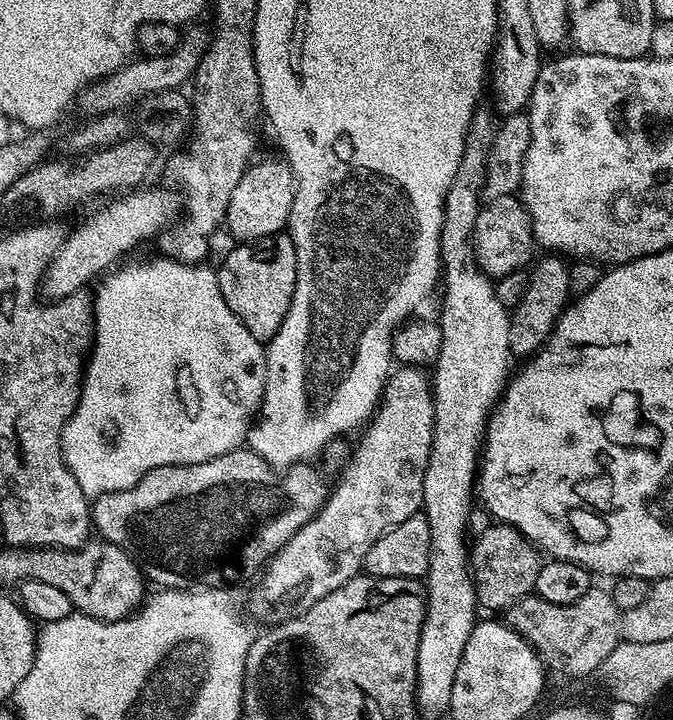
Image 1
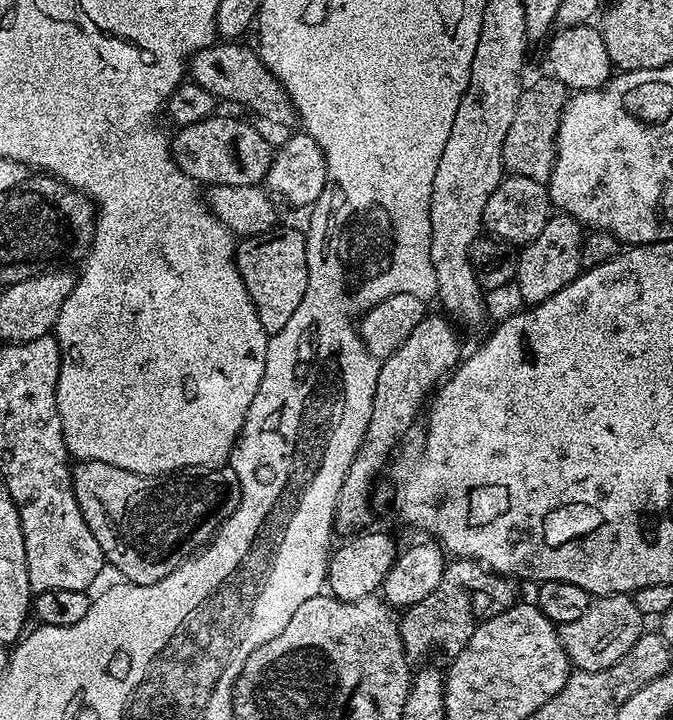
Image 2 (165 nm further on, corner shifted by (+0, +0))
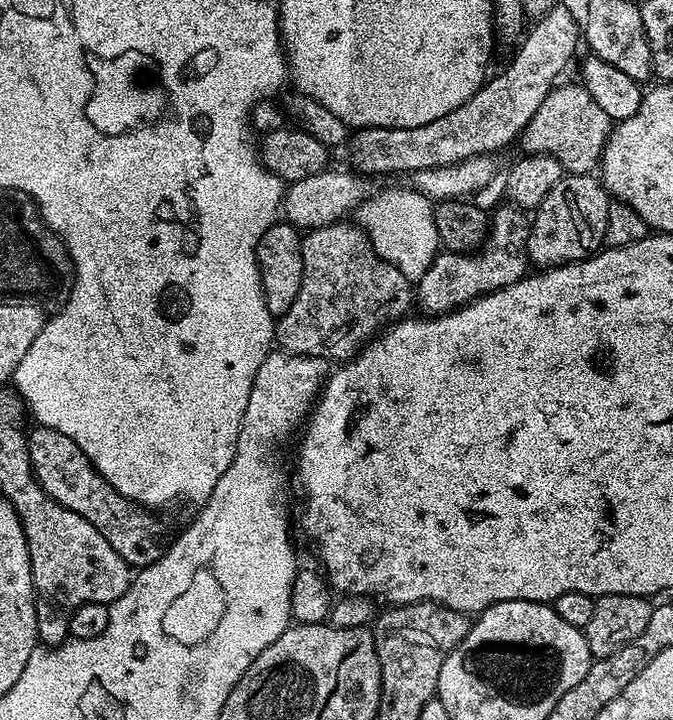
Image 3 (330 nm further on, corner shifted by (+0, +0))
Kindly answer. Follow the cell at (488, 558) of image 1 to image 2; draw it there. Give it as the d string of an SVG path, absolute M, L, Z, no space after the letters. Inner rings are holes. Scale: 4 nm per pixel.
M456 558L448 562L434 592L400 616L404 653L408 655L409 661L420 662L416 660L427 654L431 644L437 644L442 651L449 652L449 657L455 658L466 642L470 642L474 630L478 630L483 620L502 614L518 602L516 584L513 577L485 568L478 560Z

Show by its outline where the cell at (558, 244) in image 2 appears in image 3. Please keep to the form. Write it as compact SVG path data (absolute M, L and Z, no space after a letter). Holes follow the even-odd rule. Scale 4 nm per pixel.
M564 175L550 194L546 194L531 217L528 230L529 261L537 269L543 270L573 264L575 260L587 260L601 251L606 234L606 216L610 214L611 205L608 189L595 175Z

